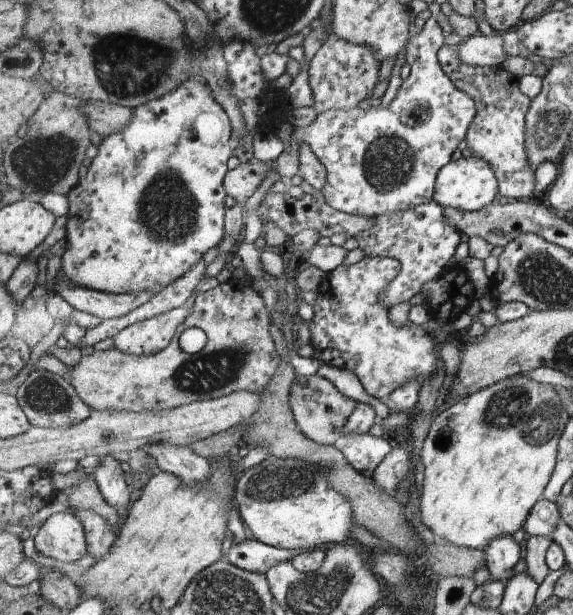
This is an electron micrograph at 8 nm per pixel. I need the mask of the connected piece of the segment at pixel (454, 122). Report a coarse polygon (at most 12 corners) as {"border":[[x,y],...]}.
{"border":[[434,17],[387,108],[331,110],[289,143],[336,211],[431,203],[477,115]]}

